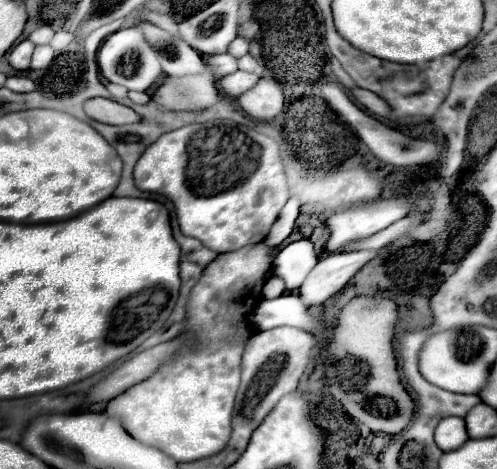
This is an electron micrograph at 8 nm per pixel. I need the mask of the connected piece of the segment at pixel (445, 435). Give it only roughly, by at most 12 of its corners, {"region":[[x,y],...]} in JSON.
{"region":[[442,418],[434,440],[442,452],[468,440],[464,420]]}

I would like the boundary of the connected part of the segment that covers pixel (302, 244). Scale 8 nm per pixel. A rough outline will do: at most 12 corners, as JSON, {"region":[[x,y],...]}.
{"region":[[302,238],[280,250],[274,274],[300,288],[318,256]]}

